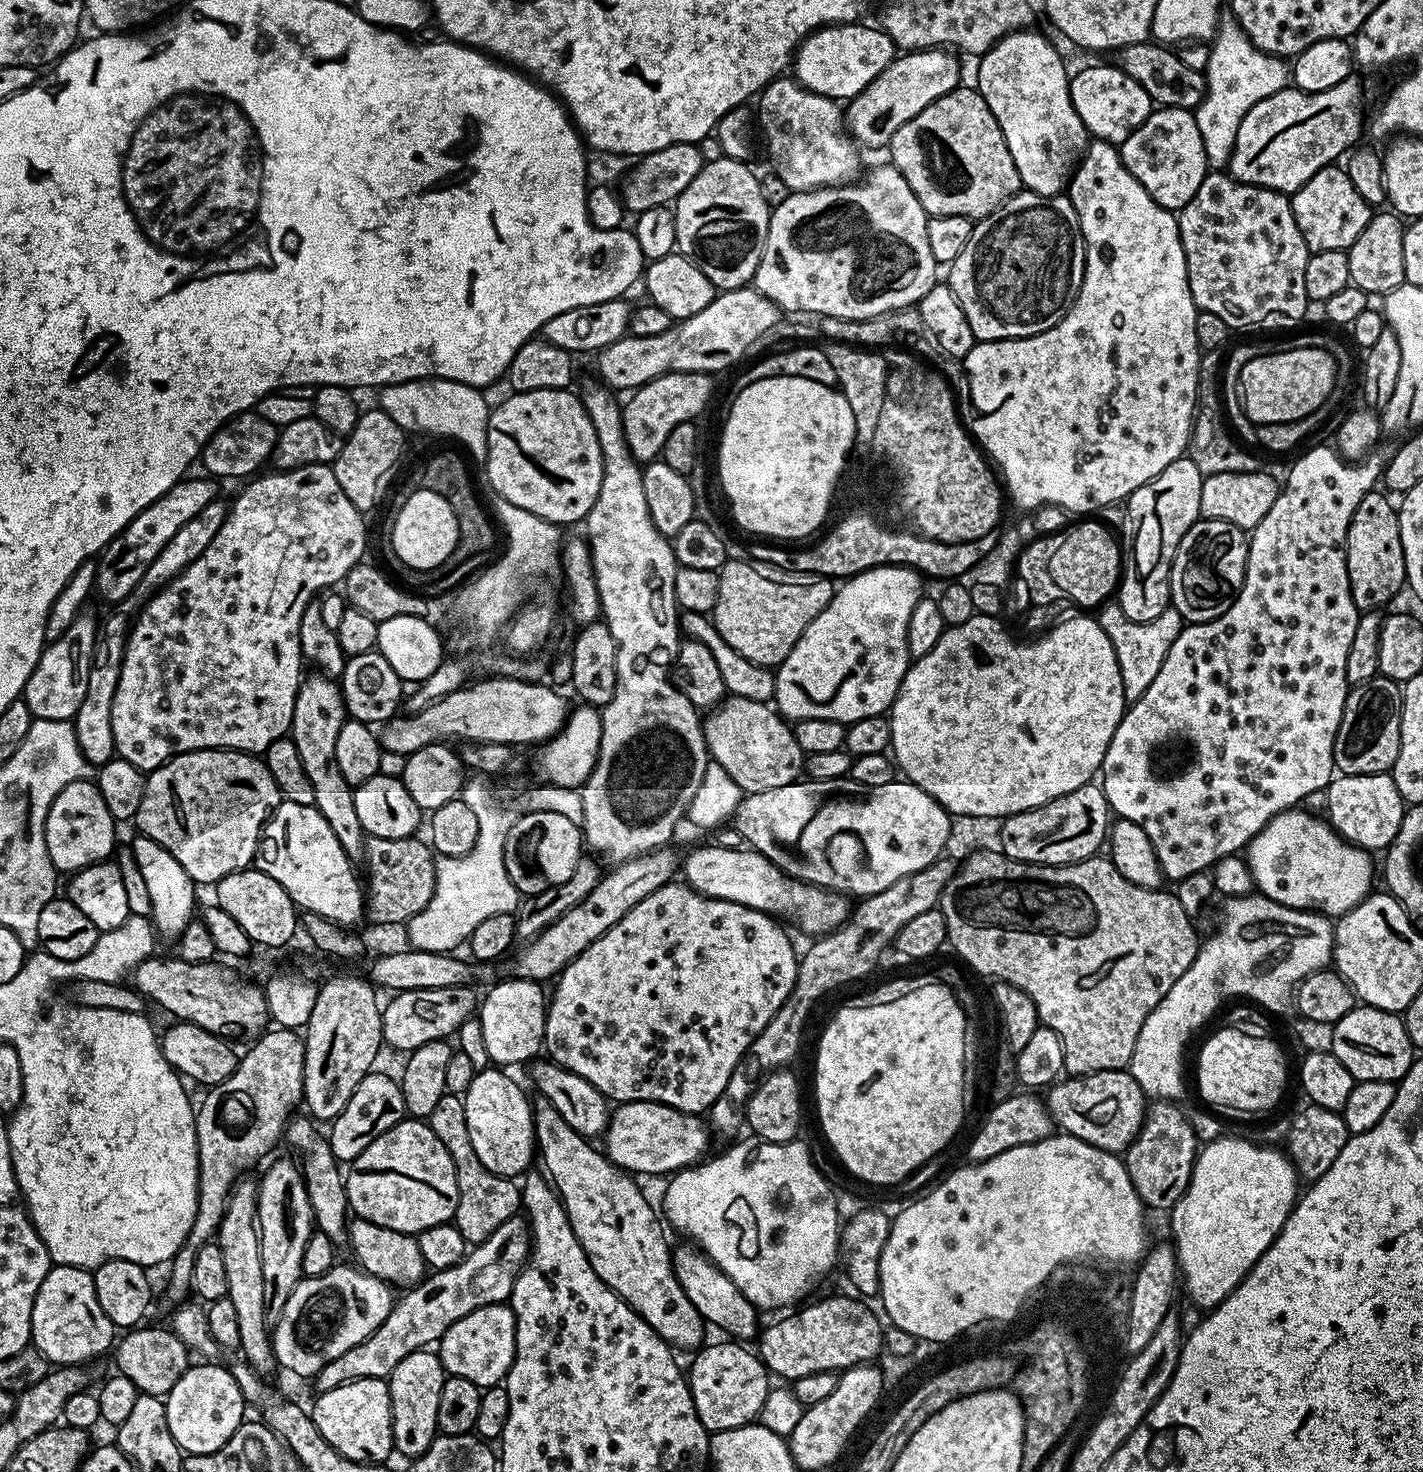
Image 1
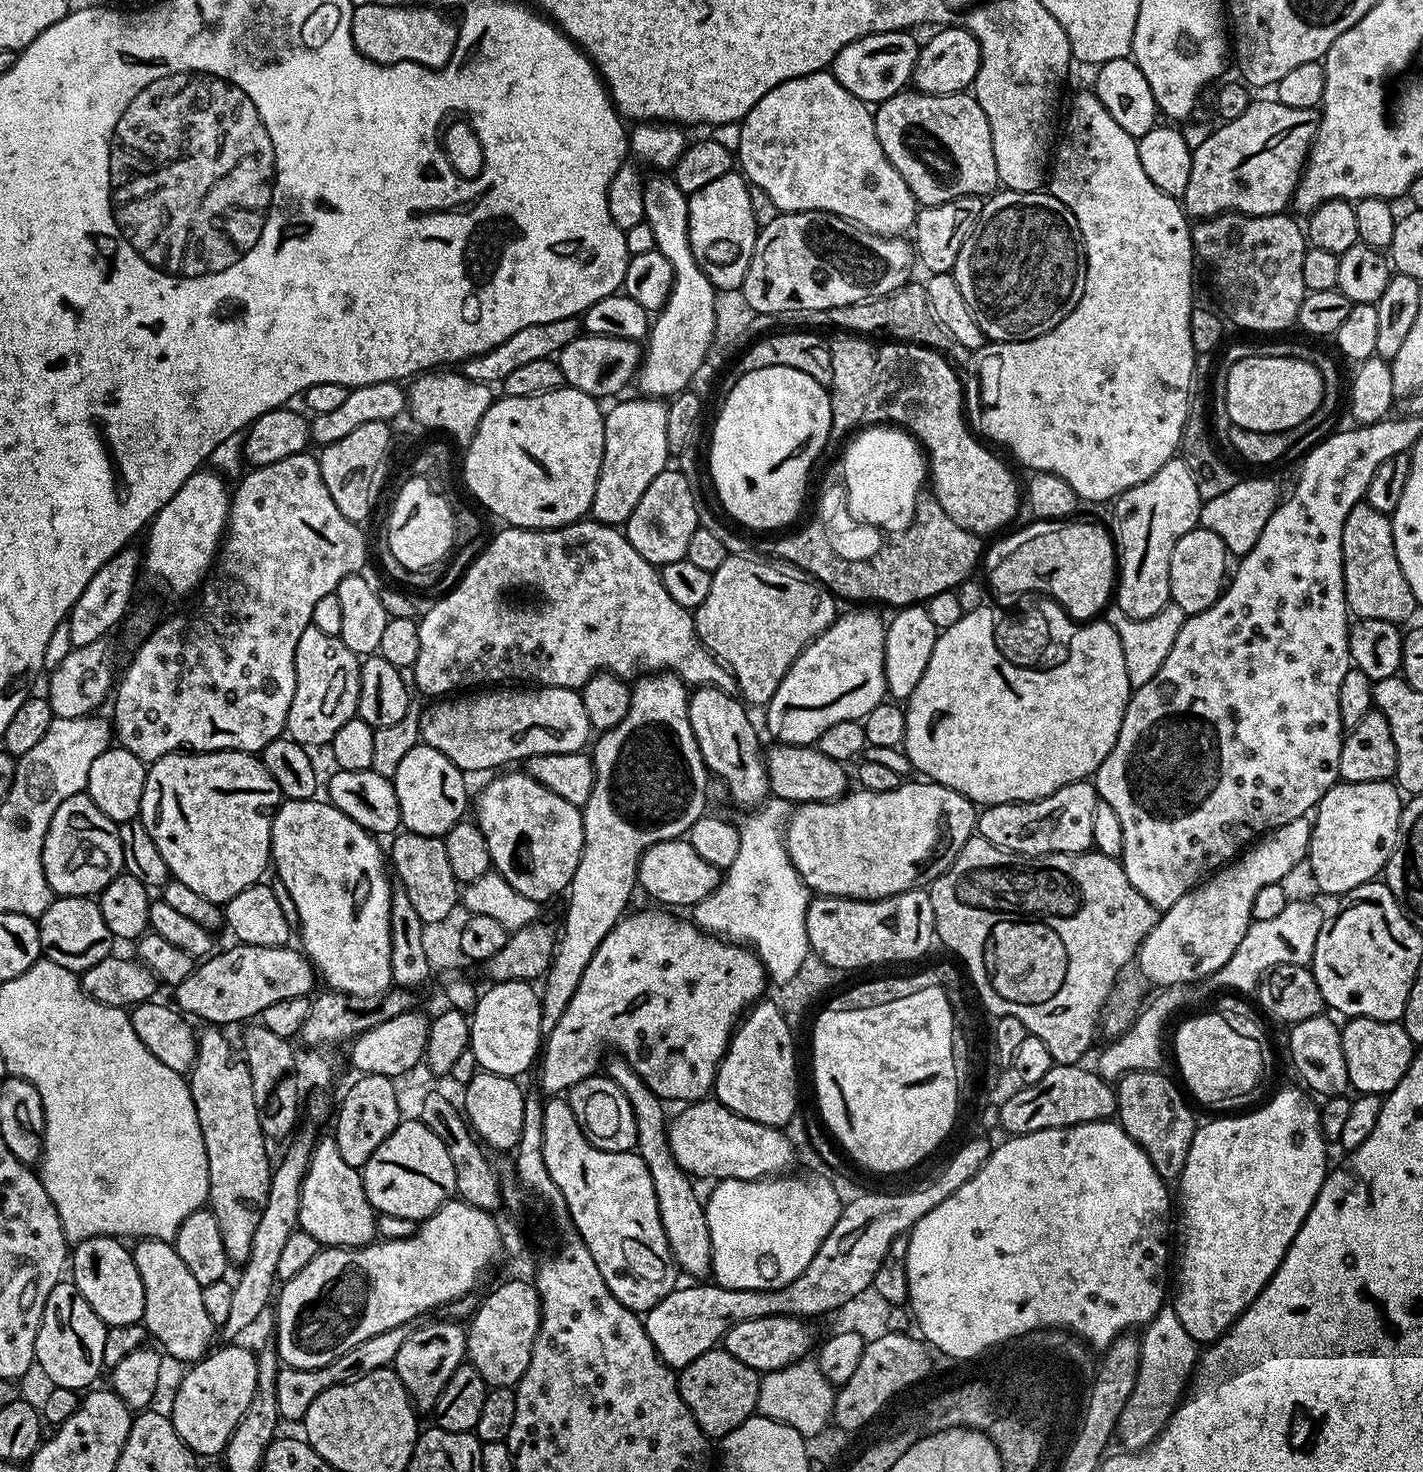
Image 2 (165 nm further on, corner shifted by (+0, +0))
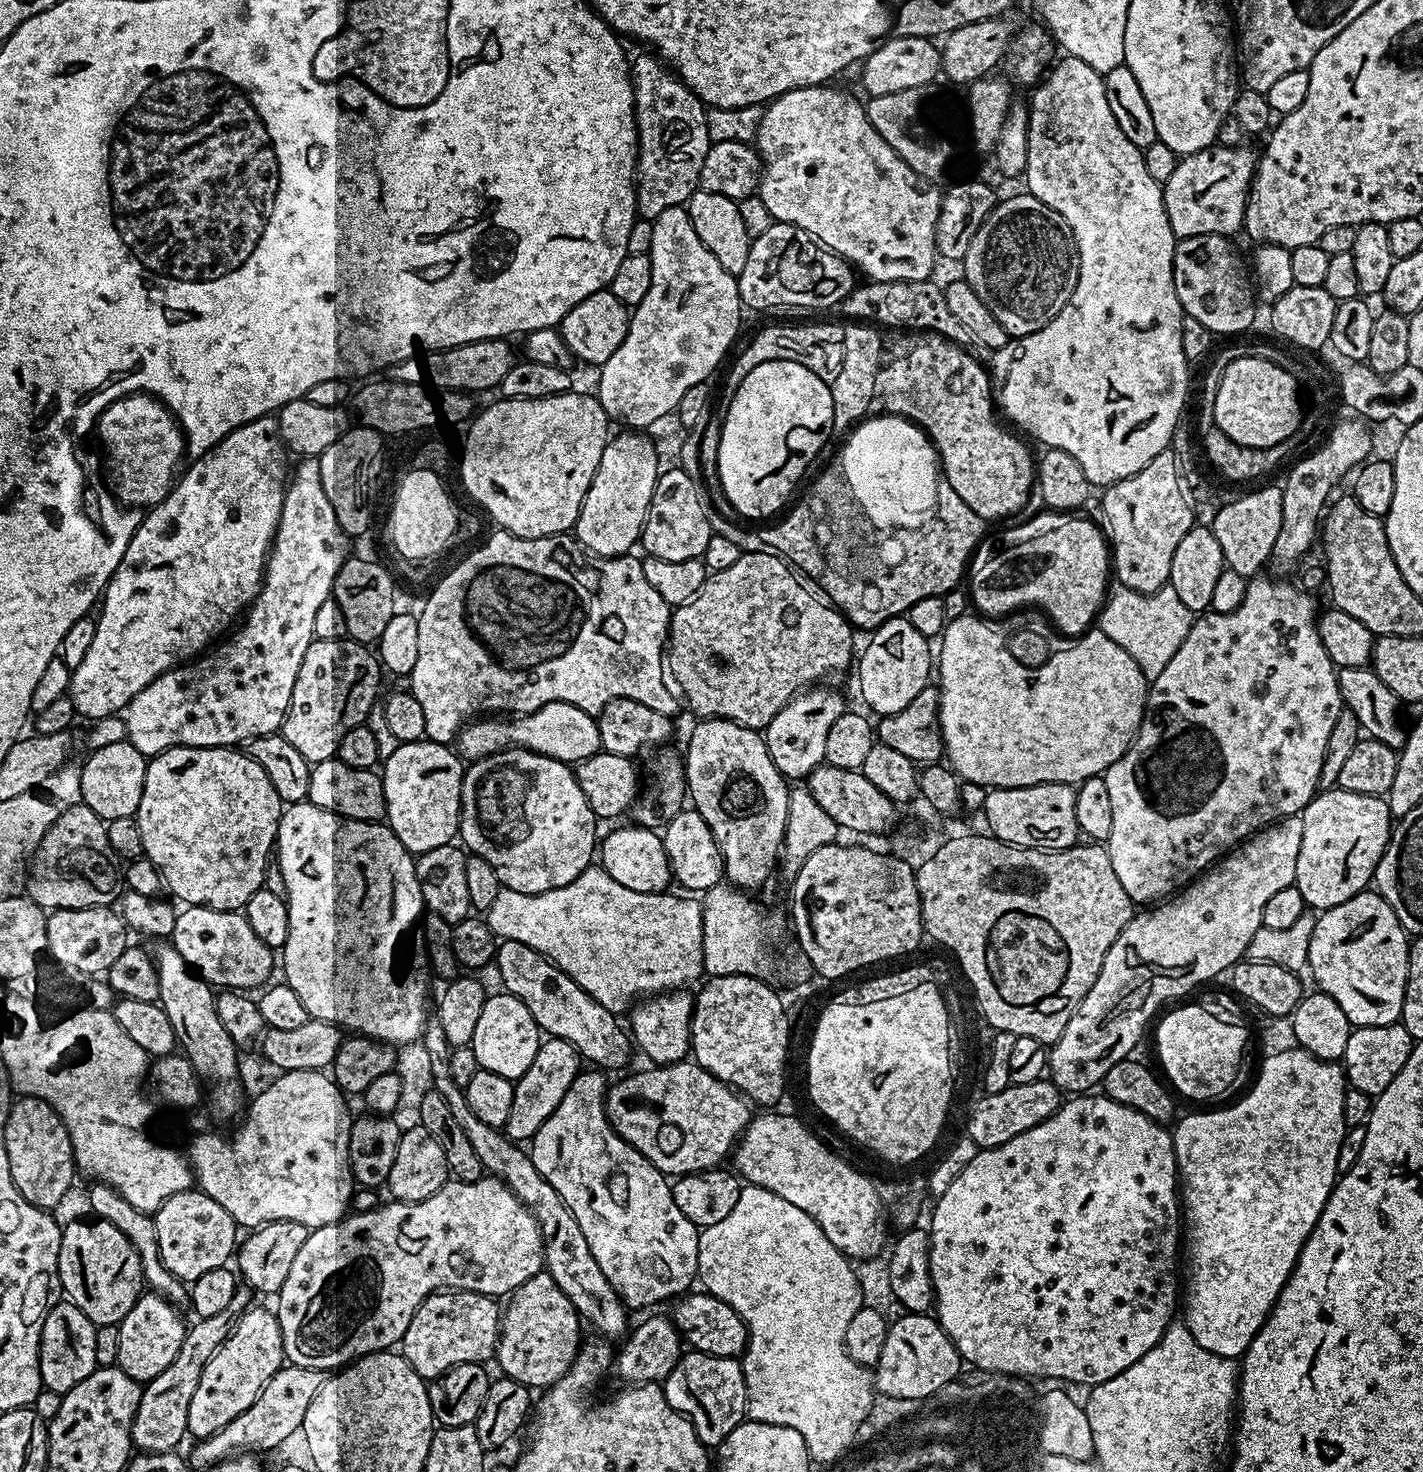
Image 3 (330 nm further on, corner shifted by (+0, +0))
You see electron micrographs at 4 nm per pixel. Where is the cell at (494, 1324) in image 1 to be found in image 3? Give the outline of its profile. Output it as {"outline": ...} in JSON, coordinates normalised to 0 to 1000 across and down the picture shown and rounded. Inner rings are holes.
{"outline":[[[380,863],[378,865],[375,865],[375,868],[367,871],[367,874],[364,874],[356,881],[356,885],[353,887],[351,895],[351,911],[349,913],[348,926],[351,926],[351,931],[353,934],[367,939],[372,944],[377,944],[377,943],[384,944],[398,933],[405,918],[408,918],[408,895],[403,890],[401,882],[395,879],[392,871],[389,871],[389,868],[387,868],[384,863]]]}

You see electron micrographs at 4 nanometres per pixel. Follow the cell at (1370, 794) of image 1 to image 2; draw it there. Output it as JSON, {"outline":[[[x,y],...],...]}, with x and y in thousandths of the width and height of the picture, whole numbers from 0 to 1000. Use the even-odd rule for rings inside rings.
{"outline":[[[975,530],[951,533],[940,531],[923,550],[922,569],[919,573],[918,582],[918,590],[922,592],[923,599],[932,608],[941,610],[944,607],[968,597],[975,590],[975,584],[978,582],[978,578],[982,572],[985,548],[985,539],[980,532]]]}

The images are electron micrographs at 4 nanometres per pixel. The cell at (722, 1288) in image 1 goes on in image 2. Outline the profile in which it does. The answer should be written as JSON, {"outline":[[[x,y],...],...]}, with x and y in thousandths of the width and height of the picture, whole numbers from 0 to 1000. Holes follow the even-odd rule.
{"outline":[[[431,717],[431,720],[426,723],[426,730],[433,736],[434,740],[440,743],[440,749],[443,749],[443,754],[446,754],[446,765],[447,766],[448,785],[454,789],[454,795],[457,795],[457,803],[460,803],[460,811],[462,814],[462,825],[465,830],[465,836],[468,838],[469,848],[472,851],[472,857],[476,862],[483,868],[495,868],[500,863],[500,844],[499,844],[499,833],[496,830],[495,823],[495,816],[486,808],[487,800],[476,792],[474,784],[469,778],[469,767],[468,758],[467,761],[467,748],[448,732],[446,724],[440,721],[438,717]]]}

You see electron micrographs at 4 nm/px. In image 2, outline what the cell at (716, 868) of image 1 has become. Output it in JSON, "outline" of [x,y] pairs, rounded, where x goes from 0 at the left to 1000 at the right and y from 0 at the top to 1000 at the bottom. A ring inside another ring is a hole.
{"outline":[[[482,569],[462,572],[451,580],[448,588],[448,601],[457,609],[469,617],[487,617],[506,601],[507,590],[499,588],[488,580],[488,575]]]}

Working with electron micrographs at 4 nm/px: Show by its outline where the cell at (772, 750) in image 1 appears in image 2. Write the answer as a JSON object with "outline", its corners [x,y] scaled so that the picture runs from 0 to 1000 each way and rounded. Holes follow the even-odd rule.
{"outline":[[[547,504],[539,509],[537,521],[540,523],[540,535],[543,541],[556,545],[557,547],[571,546],[588,543],[597,537],[597,527],[593,525],[594,520],[586,515],[580,515],[576,508],[564,505],[550,505]]]}

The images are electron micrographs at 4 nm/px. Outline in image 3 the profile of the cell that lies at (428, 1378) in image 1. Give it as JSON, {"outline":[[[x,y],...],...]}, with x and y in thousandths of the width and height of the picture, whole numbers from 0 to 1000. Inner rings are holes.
{"outline":[[[320,876],[304,878],[291,890],[291,895],[288,895],[288,901],[285,901],[285,906],[280,912],[284,924],[288,925],[299,939],[307,938],[323,927],[345,925],[351,911],[352,893],[352,887],[342,879]]]}

